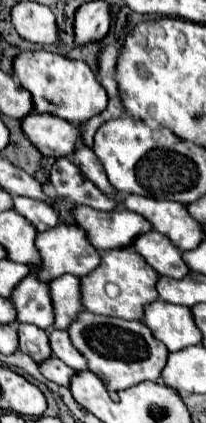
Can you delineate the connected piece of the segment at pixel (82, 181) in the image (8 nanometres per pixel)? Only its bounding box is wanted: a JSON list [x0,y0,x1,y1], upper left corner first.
[50,157,116,211]

